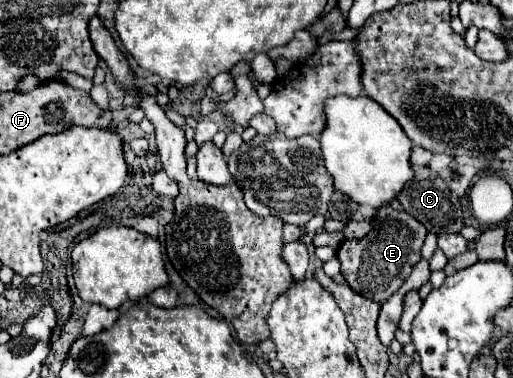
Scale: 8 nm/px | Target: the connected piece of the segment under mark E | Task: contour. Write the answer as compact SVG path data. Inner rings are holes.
M394 206L380 208L372 224L376 228L358 240L344 240L336 252L340 260L340 272L348 286L368 300L384 304L410 276L416 262L422 258L420 248L426 238L426 228L408 212L398 212Z

